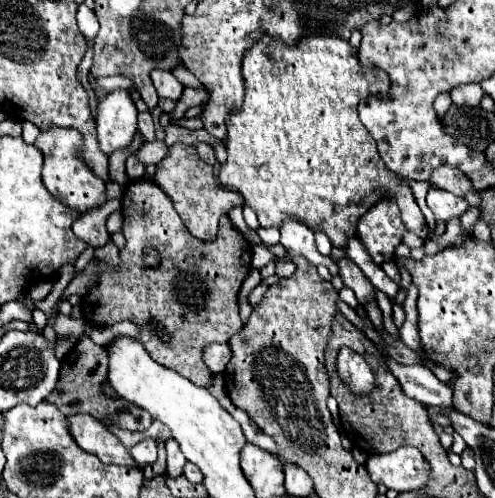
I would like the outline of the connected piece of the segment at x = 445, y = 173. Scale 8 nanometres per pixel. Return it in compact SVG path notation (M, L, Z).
M438 167L436 171L432 171L428 183L430 187L440 187L458 197L464 197L466 193L472 191L472 183L454 167Z

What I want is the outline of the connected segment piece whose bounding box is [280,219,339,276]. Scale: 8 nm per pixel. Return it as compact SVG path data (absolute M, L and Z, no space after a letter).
M288 219L284 221L284 225L280 227L280 243L284 245L284 249L288 251L288 255L302 255L306 257L310 263L314 265L326 266L330 273L334 275L339 274L339 269L336 263L330 259L330 257L322 257L316 249L316 243L314 243L314 233L302 225L300 221L296 219Z

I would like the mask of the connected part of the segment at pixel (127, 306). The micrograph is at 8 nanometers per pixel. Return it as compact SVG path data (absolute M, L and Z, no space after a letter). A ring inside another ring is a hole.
M148 179L130 181L126 187L126 193L122 195L122 217L124 227L122 233L126 237L126 247L120 251L122 265L120 269L112 269L102 273L98 285L82 299L82 311L86 319L102 329L110 327L118 321L132 321L140 327L138 341L146 347L150 357L180 373L182 377L190 379L194 385L208 385L210 371L202 361L202 349L208 343L228 343L228 339L242 329L242 321L238 315L238 291L242 287L242 281L246 279L250 267L252 267L252 245L234 229L228 217L220 219L220 229L216 241L200 241L184 227L180 215L176 213L170 197ZM152 247L160 255L160 263L156 267L148 267L144 263L144 251Z

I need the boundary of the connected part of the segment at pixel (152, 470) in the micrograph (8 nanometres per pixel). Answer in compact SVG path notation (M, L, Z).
M157 440L157 447L158 459L156 459L156 463L142 469L146 481L148 481L152 475L164 475L166 473L166 449L164 442Z

